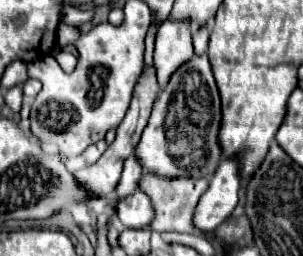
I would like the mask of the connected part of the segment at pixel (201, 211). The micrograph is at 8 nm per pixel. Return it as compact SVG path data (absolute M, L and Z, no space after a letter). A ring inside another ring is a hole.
M222 158L214 178L210 180L210 188L200 196L192 222L204 234L214 232L238 206L240 198L240 174L236 162L230 158Z

